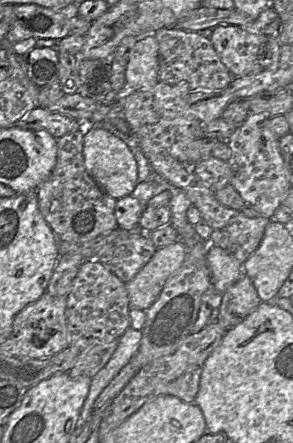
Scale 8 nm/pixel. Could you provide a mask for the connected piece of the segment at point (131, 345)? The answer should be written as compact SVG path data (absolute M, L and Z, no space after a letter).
M129 327L119 338L113 355L106 365L92 378L89 393L83 403L77 420L77 427L90 421L93 405L102 390L137 353L142 339L142 331Z

